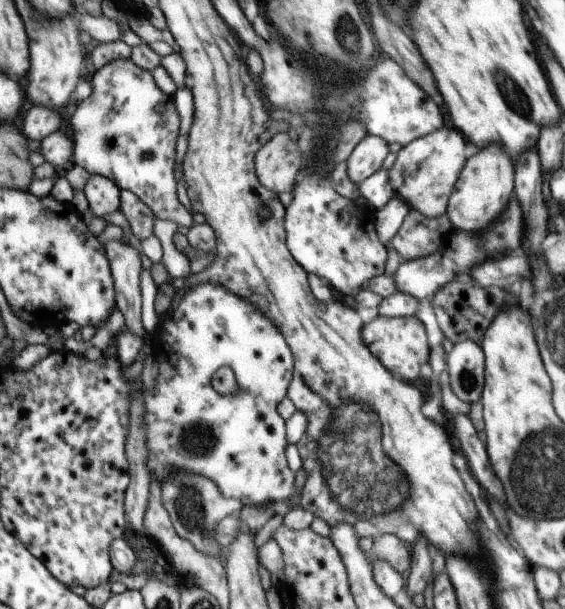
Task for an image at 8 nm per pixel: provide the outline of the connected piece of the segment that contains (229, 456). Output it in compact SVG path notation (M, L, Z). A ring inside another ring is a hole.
M209 281L183 291L178 305L157 319L160 323L145 337L144 343L158 367L158 376L150 390L140 387L147 449L145 466L150 480L160 484L177 471L207 477L218 486L223 497L240 501L243 506L270 508L272 517L286 515L292 498L292 472L284 460L285 421L276 412L294 370L294 355L286 338L254 305ZM223 365L230 368L235 381L240 384L240 392L232 396L220 396L208 386L212 366Z

